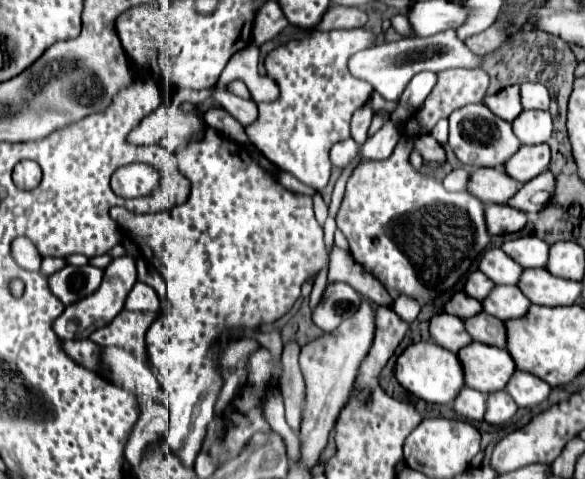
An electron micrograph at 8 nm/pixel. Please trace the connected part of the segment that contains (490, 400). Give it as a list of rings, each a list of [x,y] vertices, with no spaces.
[[[499,390],[495,394],[487,396],[487,410],[485,410],[485,422],[489,424],[505,424],[509,422],[517,412],[517,404],[511,400],[511,396],[505,390]]]

